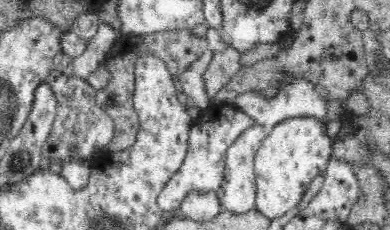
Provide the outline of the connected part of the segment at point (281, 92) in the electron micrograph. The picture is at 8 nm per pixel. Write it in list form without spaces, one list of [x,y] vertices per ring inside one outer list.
[[[291,71],[283,73],[283,77],[281,77],[279,85],[275,87],[273,95],[261,93],[259,89],[245,91],[245,93],[240,93],[234,103],[243,111],[247,112],[247,114],[253,116],[256,122],[266,126],[267,133],[268,130],[282,119],[298,115],[313,115],[325,118],[327,113],[324,98],[319,96],[315,91],[315,83],[303,76],[299,76],[299,74],[295,76],[295,73]]]

